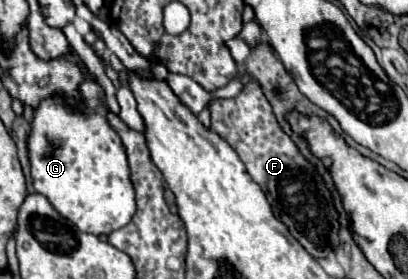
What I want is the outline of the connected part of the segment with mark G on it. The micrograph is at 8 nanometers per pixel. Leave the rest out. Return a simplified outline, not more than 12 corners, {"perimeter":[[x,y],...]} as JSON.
{"perimeter":[[104,90],[54,92],[26,140],[36,192],[80,232],[132,220]]}

